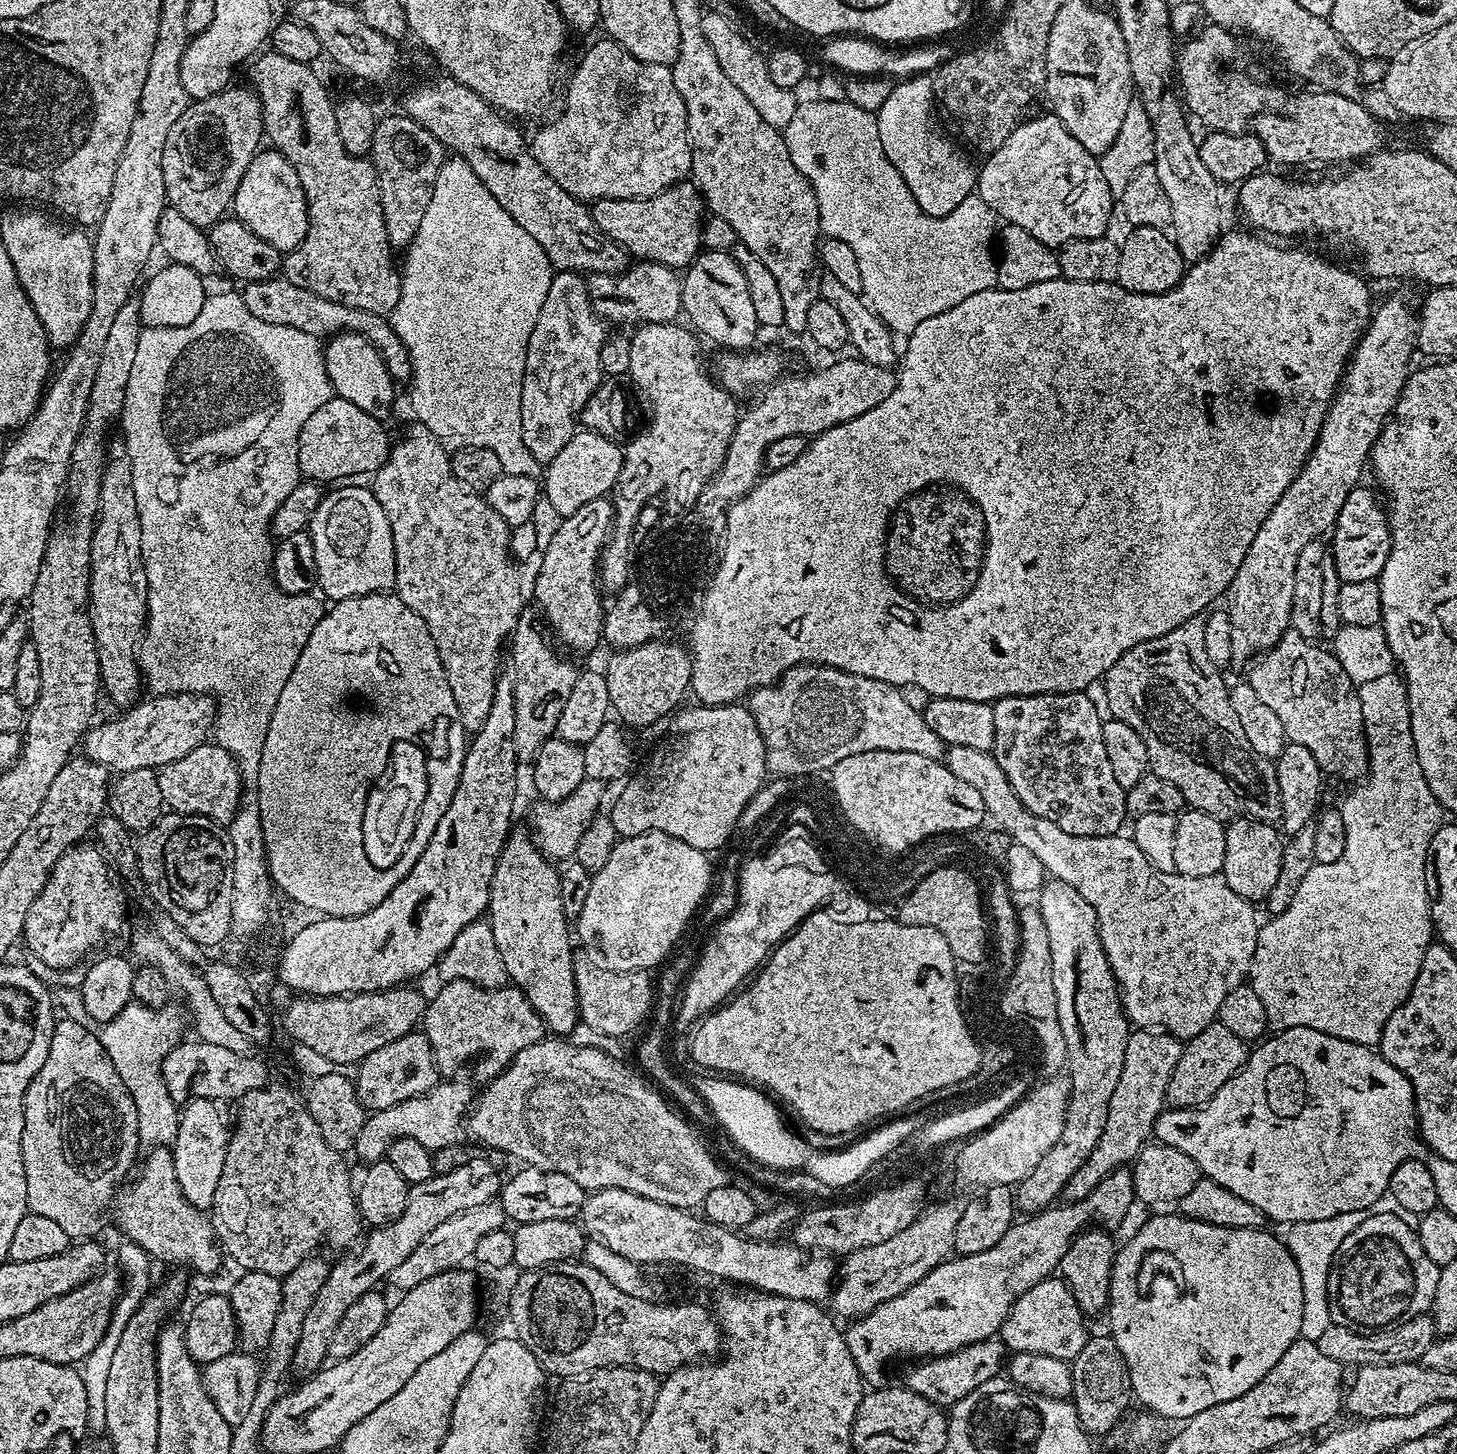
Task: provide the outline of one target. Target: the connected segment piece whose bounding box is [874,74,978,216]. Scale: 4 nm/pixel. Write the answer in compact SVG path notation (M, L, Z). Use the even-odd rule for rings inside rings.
M925 74L896 82L890 98L874 113L884 153L902 174L910 194L914 194L914 202L928 216L945 216L958 210L964 199L978 188L977 165L972 165L967 154L955 148L950 137L944 136L936 121L937 108L932 76Z

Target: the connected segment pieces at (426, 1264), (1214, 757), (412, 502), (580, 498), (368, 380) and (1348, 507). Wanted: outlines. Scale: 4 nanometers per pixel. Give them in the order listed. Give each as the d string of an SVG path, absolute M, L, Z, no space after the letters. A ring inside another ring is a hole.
M499 1199L482 1202L482 1206L474 1206L470 1210L462 1210L454 1214L454 1218L446 1218L436 1229L430 1230L418 1247L410 1253L410 1258L405 1258L399 1266L394 1266L390 1277L390 1284L399 1290L407 1290L418 1286L418 1282L426 1282L434 1278L434 1274L442 1274L451 1268L467 1265L474 1257L474 1246L494 1230L505 1227L506 1217Z
M1195 616L1182 622L1182 626L1170 630L1170 634L1162 634L1158 638L1138 642L1138 646L1130 646L1130 650L1126 650L1126 654L1122 654L1122 658L1118 658L1118 662L1114 662L1114 666L1110 666L1110 670L1102 678L1102 683L1112 719L1126 722L1126 726L1133 728L1138 734L1138 738L1142 738L1142 742L1146 742L1146 758L1151 775L1166 778L1166 782L1174 782L1174 786L1178 786L1178 790L1182 790L1182 798L1189 809L1205 812L1225 822L1239 818L1241 820L1261 820L1267 824L1275 825L1280 819L1282 810L1282 794L1278 794L1276 765L1273 761L1254 754L1250 741L1247 740L1246 733L1238 722L1238 714L1234 714L1234 706L1230 706L1228 697L1230 688L1227 683L1224 685L1224 675L1225 673L1216 668L1214 662L1210 662L1209 656L1206 655L1206 626L1200 616Z
M412 422L408 433L400 441L396 440L391 445L385 464L377 469L371 480L372 493L378 498L382 510L386 510L386 518L390 518L390 534L394 534L394 566L396 567L394 591L402 598L402 602L406 602L406 606L410 606L410 610L414 610L414 614L418 614L418 618L422 618L422 622L426 622L426 630L430 630L430 638L434 638L434 646L438 646L438 658L442 658L442 666L446 670L446 678L450 682L450 691L454 693L454 702L458 702L458 714L462 714L464 731L468 734L475 734L486 722L486 716L490 714L490 705L494 702L496 682L502 675L500 655L503 652L505 655L506 641L515 630L520 613L526 608L524 592L520 589L520 576L516 573L518 564L508 550L510 527L502 515L496 513L487 504L481 493L472 491L456 477L452 469L449 449L440 444L438 438L434 438L434 434L430 434L430 430L426 430L426 426L422 423Z
M577 430L570 442L566 442L566 446L562 446L546 465L542 472L542 496L550 500L560 516L574 514L574 510L586 506L586 502L594 502L594 498L611 493L624 461L624 449L616 442L611 436Z
M341 332L331 337L324 349L324 368L335 395L352 402L370 416L387 421L394 406L396 384L376 347L356 332Z
M1357 486L1346 494L1346 503L1342 510L1338 510L1338 518L1330 533L1330 566L1338 574L1341 584L1379 578L1382 566L1386 566L1386 558L1390 558L1392 535L1385 505L1375 491L1372 493L1364 487Z

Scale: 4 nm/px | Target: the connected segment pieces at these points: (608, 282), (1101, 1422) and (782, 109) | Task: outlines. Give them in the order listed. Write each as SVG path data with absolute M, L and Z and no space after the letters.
M641 260L633 263L624 272L619 272L616 276L610 274L591 274L587 277L588 297L592 299L592 308L599 314L601 320L616 324L670 324L681 315L682 312L682 283L677 269L667 268L661 264L655 264L649 260Z
M1093 1335L1079 1351L1070 1367L1072 1369L1072 1394L1070 1402L1075 1406L1075 1414L1078 1416L1079 1424L1089 1437L1104 1437L1109 1435L1113 1428L1123 1419L1123 1410L1128 1399L1128 1378L1125 1360L1117 1344L1111 1335Z
M705 11L702 32L706 34L706 42L710 42L722 70L726 70L726 78L730 78L730 82L734 82L734 86L738 86L738 90L746 94L746 99L752 103L754 110L758 110L758 114L762 114L765 122L770 122L770 126L783 130L790 122L790 118L794 118L794 110L798 103L797 93L786 86L778 86L771 80L765 53L760 53L732 23L727 16Z

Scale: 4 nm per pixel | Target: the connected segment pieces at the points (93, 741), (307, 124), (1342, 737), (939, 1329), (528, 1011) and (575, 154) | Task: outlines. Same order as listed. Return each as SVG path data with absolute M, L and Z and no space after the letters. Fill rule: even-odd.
M180 692L178 695L155 696L131 705L122 716L104 724L97 723L85 733L82 741L85 757L96 761L115 773L154 768L159 769L184 758L190 750L207 741L208 733L215 727L218 705L204 693Z
M268 50L257 55L252 66L250 84L264 105L264 135L267 143L272 143L269 145L282 153L290 166L294 166L294 174L298 174L298 182L302 182L308 203L306 238L302 238L295 250L283 257L283 279L294 282L294 286L302 286L302 290L310 290L310 294L318 294L318 298L330 298L330 302L338 302L342 306L387 317L400 301L402 272L397 265L396 268L392 265L394 249L386 238L378 178L371 159L350 154L346 146L342 146L342 138L338 138L334 96L316 77L312 64L294 62L294 58L282 58L282 54Z
M1285 632L1273 648L1261 652L1251 661L1246 682L1252 687L1254 694L1258 694L1258 698L1262 698L1262 702L1270 706L1274 714L1278 714L1285 737L1291 743L1306 746L1306 750L1314 754L1314 762L1318 762L1321 772L1329 777L1337 776L1340 780L1359 781L1368 775L1368 740L1364 736L1362 702L1356 693L1357 685L1352 684L1346 676L1338 658L1327 647L1319 648L1318 645L1319 643L1302 638L1302 634L1297 632Z
M1127 1167L1116 1168L1106 1178L1102 1178L1102 1182L1098 1182L1098 1186L1094 1186L1084 1200L1073 1200L1071 1202L1060 1202L1055 1206L1044 1208L1041 1212L1031 1213L1027 1218L1017 1219L1006 1230L1006 1234L1002 1234L1002 1238L998 1238L998 1242L994 1242L994 1246L990 1246L990 1250L982 1250L982 1254L970 1254L969 1256L956 1256L949 1258L944 1263L938 1265L936 1268L931 1268L927 1274L923 1276L918 1282L914 1282L914 1286L910 1286L902 1294L898 1294L894 1298L890 1298L886 1302L882 1302L872 1312L867 1312L865 1316L853 1319L847 1326L844 1332L844 1341L850 1350L850 1358L854 1358L854 1366L858 1366L860 1375L864 1377L865 1381L876 1382L880 1376L880 1371L887 1366L891 1360L896 1360L899 1356L916 1356L912 1358L931 1358L933 1356L945 1356L954 1350L958 1350L962 1346L970 1346L974 1342L982 1342L983 1340L993 1339L1003 1329L1004 1320L1008 1316L1008 1311L1011 1310L1012 1304L1022 1294L1026 1294L1026 1290L1030 1290L1030 1286L1034 1286L1038 1282L1049 1279L1059 1269L1060 1259L1062 1254L1066 1254L1068 1249L1068 1242L1072 1240L1077 1232L1083 1232L1085 1228L1093 1226L1103 1226L1105 1229L1112 1230L1115 1224L1120 1224L1128 1216L1128 1211L1131 1210L1132 1204L1134 1205L1132 1194L1132 1174Z
M454 979L445 981L440 987L442 988L436 996L433 999L431 997L425 1005L424 1017L420 1024L431 1044L436 1069L441 1075L454 1073L470 1061L473 1056L486 1052L496 1057L492 1062L493 1069L503 1069L505 1064L522 1050L537 1044L545 1037L546 1029L541 1016L530 1006L529 1000L515 985L507 984L501 988L480 988L476 983L469 980Z
M603 38L597 44L592 44L584 52L584 57L576 66L572 77L568 80L568 93L564 96L564 109L560 116L556 116L545 128L536 132L536 137L531 137L530 147L534 158L566 190L566 194L573 196L575 200L595 202L598 200L640 200L643 196L653 196L659 192L665 192L673 184L681 183L692 170L692 143L688 141L688 119L686 118L686 106L682 102L682 94L678 94L678 86L674 86L672 69L667 64L651 64L634 58L634 54L626 51L618 41L611 38Z

